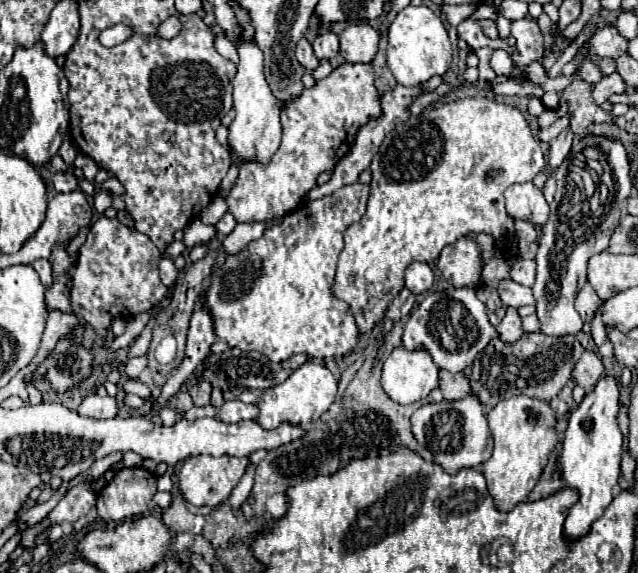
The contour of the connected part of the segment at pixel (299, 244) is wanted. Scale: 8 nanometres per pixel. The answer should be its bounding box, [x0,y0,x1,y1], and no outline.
[204,185,368,363]

